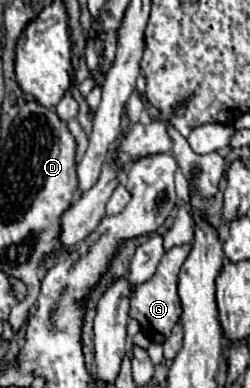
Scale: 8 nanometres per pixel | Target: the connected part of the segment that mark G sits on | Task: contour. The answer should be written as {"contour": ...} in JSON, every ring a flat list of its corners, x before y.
{"contour":[[183,244,183,246,175,246,169,252,165,252,165,256,161,258,155,274,151,280,147,280,145,284,141,284,133,298,131,298,129,316,139,322,141,329,151,340,156,342,164,342,171,334,173,326,179,322,179,314,181,314,181,304,179,304,179,296,177,296,177,276,179,276,179,268,183,266,183,262,187,260,191,250,191,244]]}

